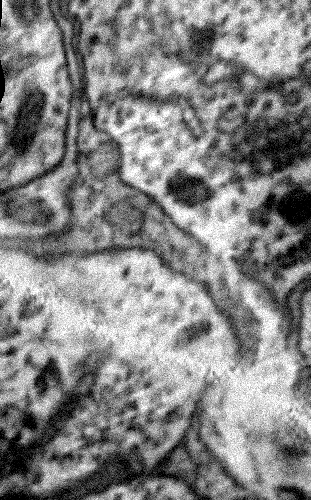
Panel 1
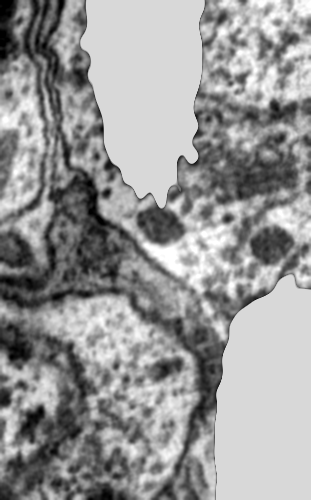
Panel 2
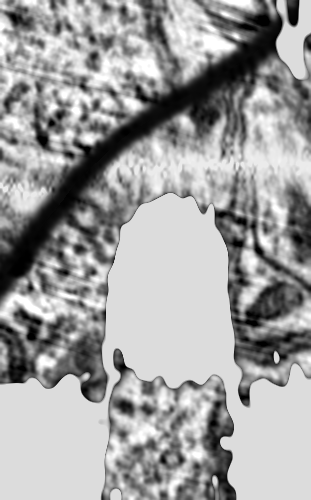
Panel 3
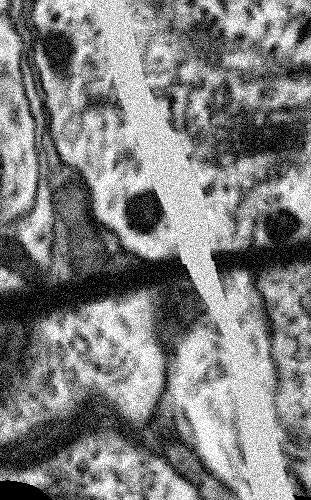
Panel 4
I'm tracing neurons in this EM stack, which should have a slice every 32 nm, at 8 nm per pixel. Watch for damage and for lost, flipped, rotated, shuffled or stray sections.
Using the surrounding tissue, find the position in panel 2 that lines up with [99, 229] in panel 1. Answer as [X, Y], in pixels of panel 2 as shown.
[71, 265]

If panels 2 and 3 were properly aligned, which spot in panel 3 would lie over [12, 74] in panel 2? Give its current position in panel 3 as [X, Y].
[271, 116]

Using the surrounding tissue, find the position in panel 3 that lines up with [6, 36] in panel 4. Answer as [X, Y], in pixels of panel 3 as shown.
[255, 100]

